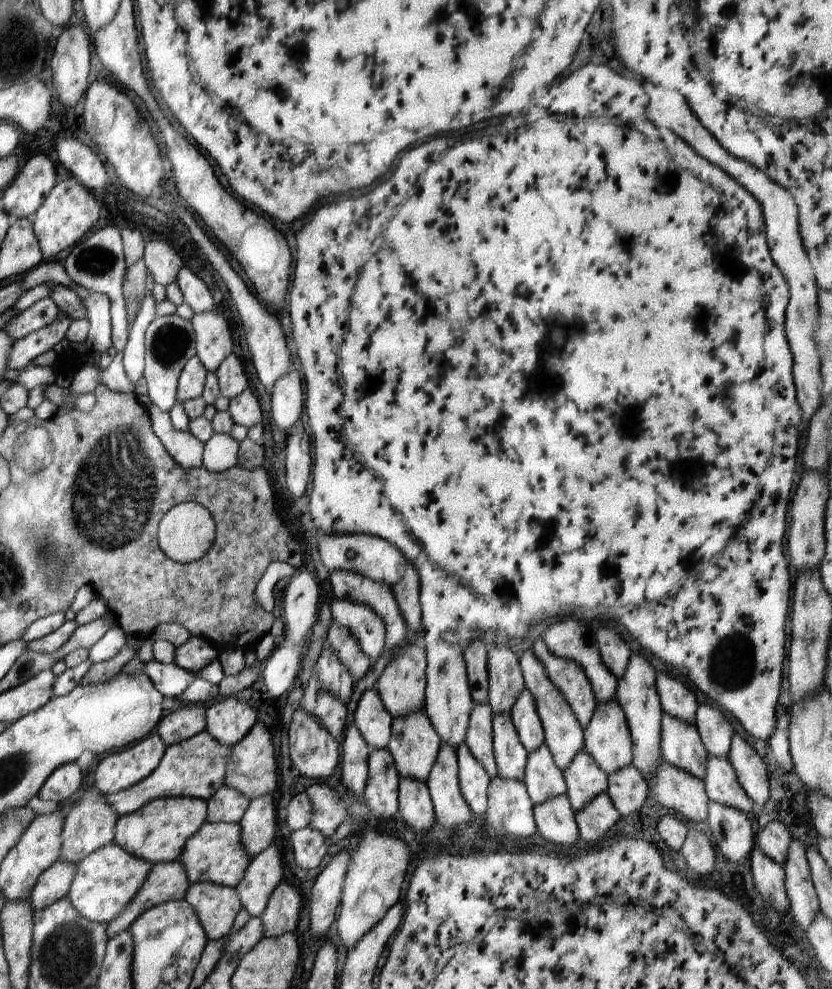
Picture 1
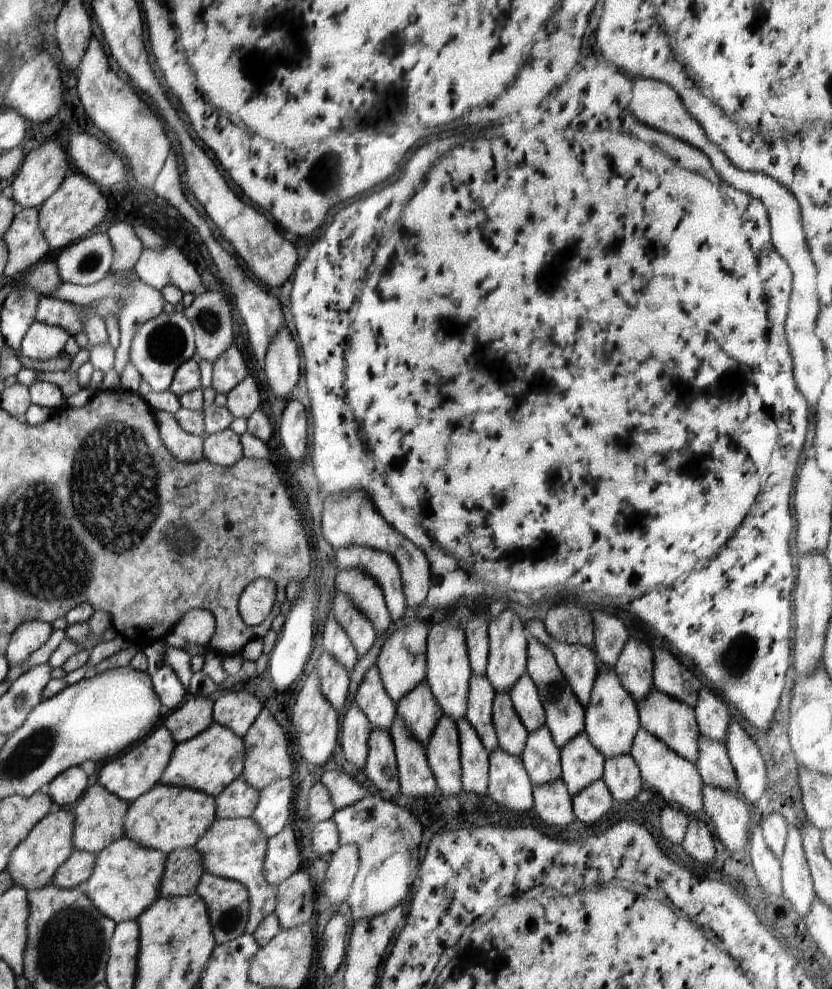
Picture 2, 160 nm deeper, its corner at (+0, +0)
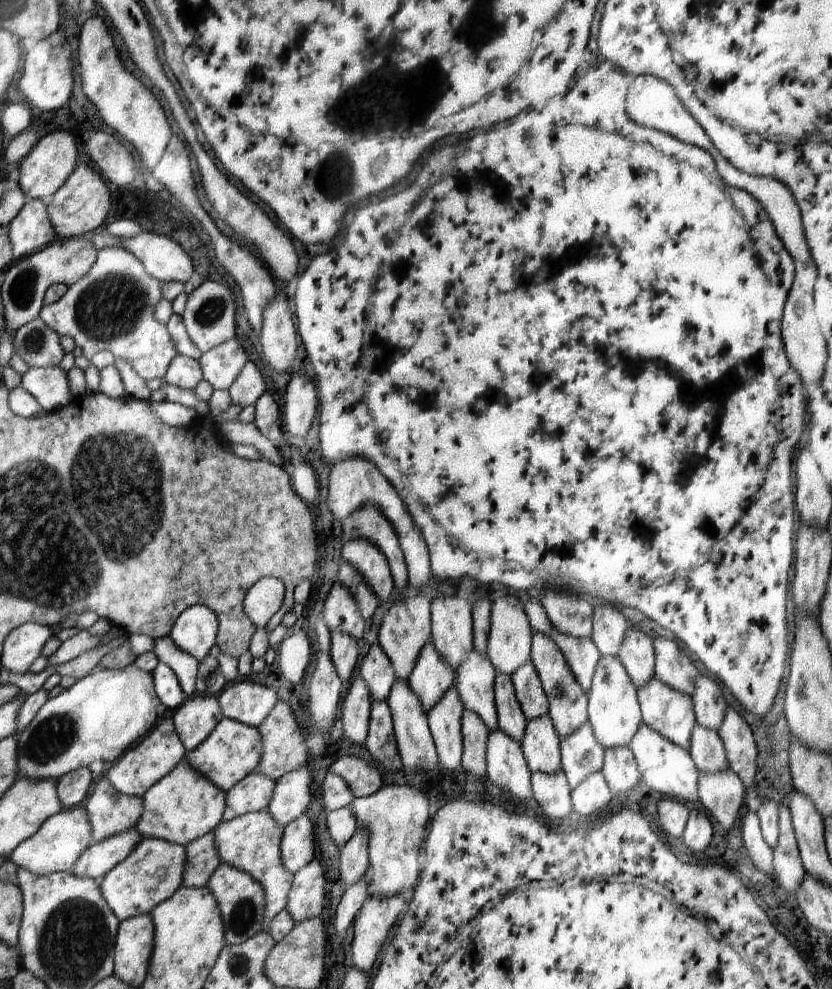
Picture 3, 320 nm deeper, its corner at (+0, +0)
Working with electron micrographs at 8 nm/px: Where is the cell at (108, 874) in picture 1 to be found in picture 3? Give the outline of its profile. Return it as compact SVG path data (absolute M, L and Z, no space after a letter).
M142 838L140 845L125 861L116 865L99 880L102 894L110 910L113 910L119 919L126 920L149 913L161 902L168 901L184 884L186 857L188 850L185 845L159 838Z

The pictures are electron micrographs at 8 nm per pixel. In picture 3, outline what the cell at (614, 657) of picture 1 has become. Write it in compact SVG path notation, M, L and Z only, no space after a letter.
M595 603L590 637L601 656L618 656L629 628L628 621L617 607Z

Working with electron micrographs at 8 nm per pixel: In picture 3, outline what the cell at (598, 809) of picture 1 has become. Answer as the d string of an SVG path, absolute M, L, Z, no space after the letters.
M602 771L590 773L571 789L573 810L582 816L600 812L614 798Z

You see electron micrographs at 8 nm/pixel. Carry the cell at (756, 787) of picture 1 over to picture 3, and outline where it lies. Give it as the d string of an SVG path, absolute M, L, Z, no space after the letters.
M729 704L717 733L723 740L729 767L742 779L745 786L751 783L755 775L757 746L743 716Z

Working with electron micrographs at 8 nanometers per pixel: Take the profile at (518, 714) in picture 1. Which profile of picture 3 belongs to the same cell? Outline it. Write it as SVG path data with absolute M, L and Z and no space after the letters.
M532 661L511 674L515 695L527 720L549 714L549 702Z

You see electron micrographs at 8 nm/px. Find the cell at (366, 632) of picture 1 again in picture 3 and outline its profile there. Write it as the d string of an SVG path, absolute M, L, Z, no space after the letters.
M362 539L346 541L341 555L363 576L363 580L377 594L380 604L394 597L388 559L374 543Z

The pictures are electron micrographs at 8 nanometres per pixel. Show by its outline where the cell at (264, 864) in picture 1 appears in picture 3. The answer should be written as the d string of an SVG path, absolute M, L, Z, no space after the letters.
M306 814L285 826L281 853L285 867L292 874L304 868L314 858L314 826Z

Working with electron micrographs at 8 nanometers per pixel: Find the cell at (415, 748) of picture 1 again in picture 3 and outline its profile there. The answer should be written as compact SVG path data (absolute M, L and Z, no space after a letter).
M431 640L423 646L407 678L413 693L419 696L426 714L454 686L456 680L456 672L444 662Z

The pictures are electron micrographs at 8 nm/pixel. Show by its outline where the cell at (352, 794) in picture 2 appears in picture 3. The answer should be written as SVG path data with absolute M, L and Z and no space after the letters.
M356 755L333 762L328 772L342 777L355 797L367 797L380 790L382 779L378 769Z

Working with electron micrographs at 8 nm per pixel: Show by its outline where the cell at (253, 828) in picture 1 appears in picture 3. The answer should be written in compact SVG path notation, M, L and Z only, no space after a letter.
M308 767L296 769L277 780L268 811L283 827L306 814L310 804L311 772Z

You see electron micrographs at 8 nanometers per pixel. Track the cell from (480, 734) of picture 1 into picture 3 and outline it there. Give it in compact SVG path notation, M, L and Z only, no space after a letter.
M472 650L457 668L454 684L465 708L476 713L490 733L499 729L494 686L496 673L487 655Z

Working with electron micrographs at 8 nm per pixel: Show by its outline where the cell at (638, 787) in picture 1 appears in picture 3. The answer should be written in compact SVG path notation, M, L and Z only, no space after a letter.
M629 747L606 749L604 766L601 771L615 798L631 792L641 780L637 762Z

